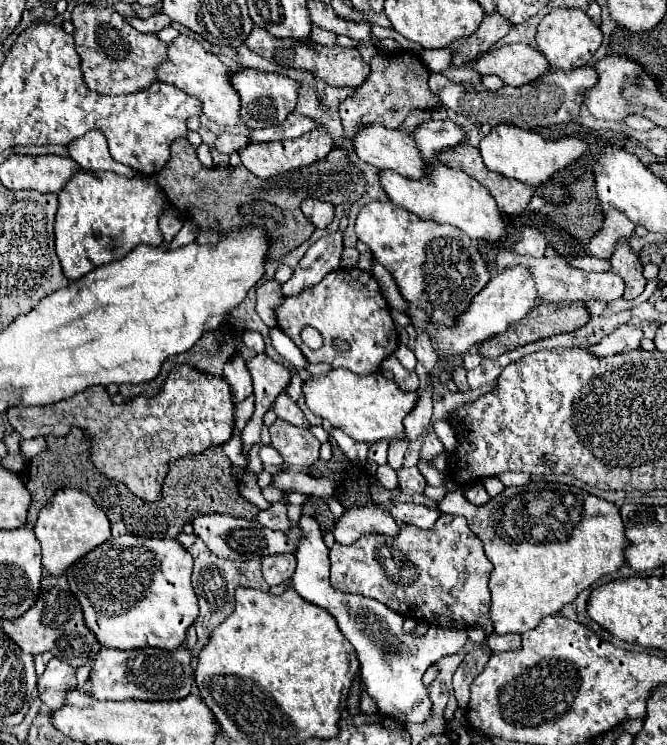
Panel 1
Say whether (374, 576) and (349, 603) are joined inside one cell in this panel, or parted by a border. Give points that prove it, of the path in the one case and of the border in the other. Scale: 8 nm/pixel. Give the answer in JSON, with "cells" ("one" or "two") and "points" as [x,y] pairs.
{"cells":"two","points":[[330,549],[331,586],[334,586],[339,592],[374,598],[382,602],[387,608],[404,616],[407,620]]}

